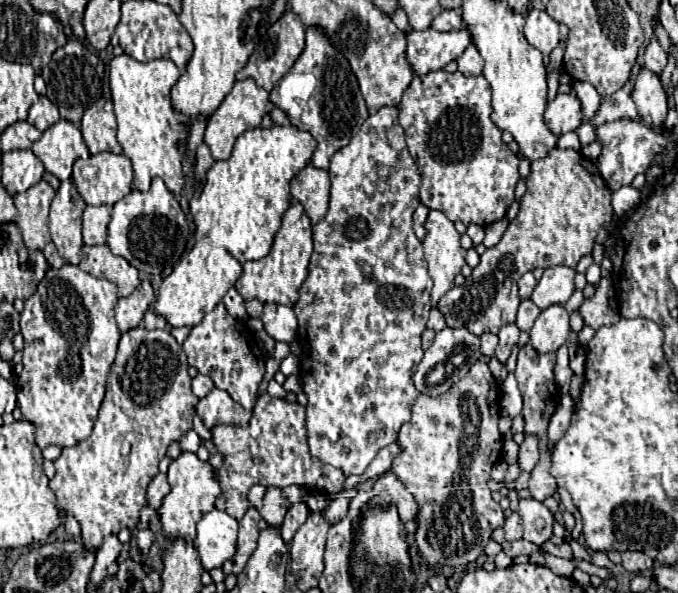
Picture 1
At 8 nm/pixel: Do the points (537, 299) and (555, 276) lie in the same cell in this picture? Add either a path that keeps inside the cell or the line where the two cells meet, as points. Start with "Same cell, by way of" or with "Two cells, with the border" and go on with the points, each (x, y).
Same cell, by way of (552, 291)

